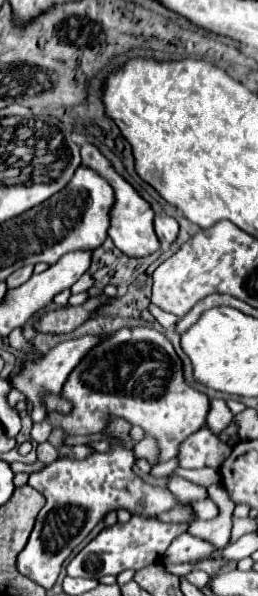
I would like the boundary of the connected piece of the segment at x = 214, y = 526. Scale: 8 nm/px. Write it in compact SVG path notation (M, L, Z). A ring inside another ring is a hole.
M218 483L213 484L207 488L208 496L211 500L214 500L214 504L218 506L218 515L214 520L208 520L208 522L202 522L202 520L196 520L190 524L188 532L194 532L198 534L200 538L206 538L208 542L212 542L216 548L222 548L228 544L230 540L230 528L232 528L232 510L234 510L234 504L232 500L228 498L228 493L224 490L224 487Z

